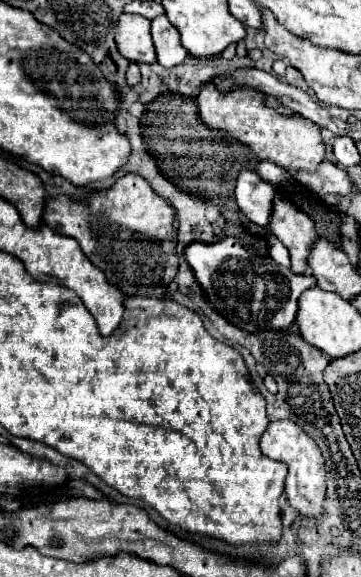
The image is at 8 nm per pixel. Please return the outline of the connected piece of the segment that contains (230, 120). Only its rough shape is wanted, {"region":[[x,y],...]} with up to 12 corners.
{"region":[[251,88],[197,104],[259,160],[313,172],[325,156],[317,124],[281,118]]}

